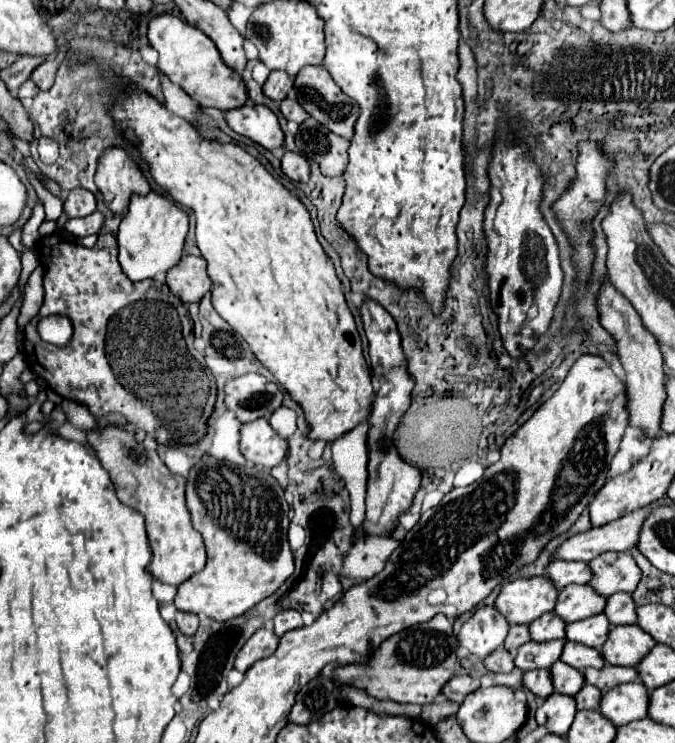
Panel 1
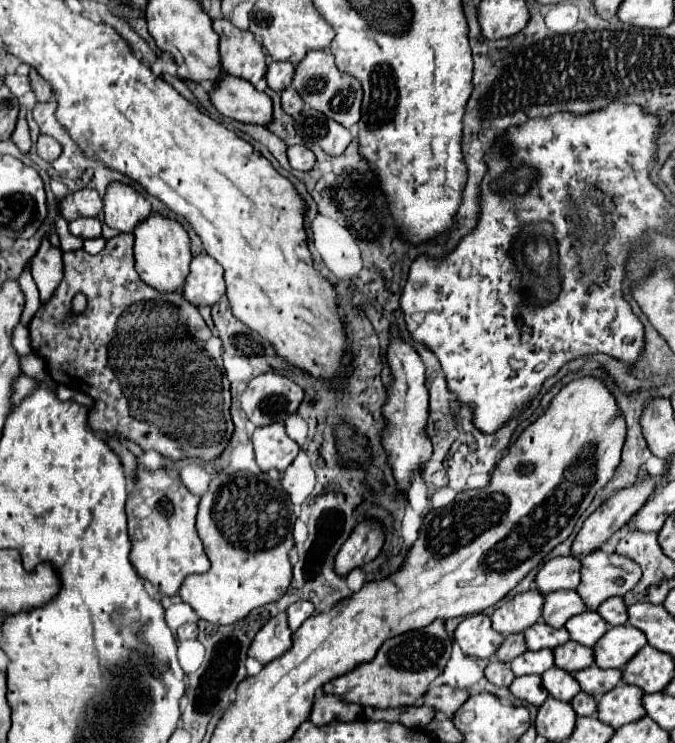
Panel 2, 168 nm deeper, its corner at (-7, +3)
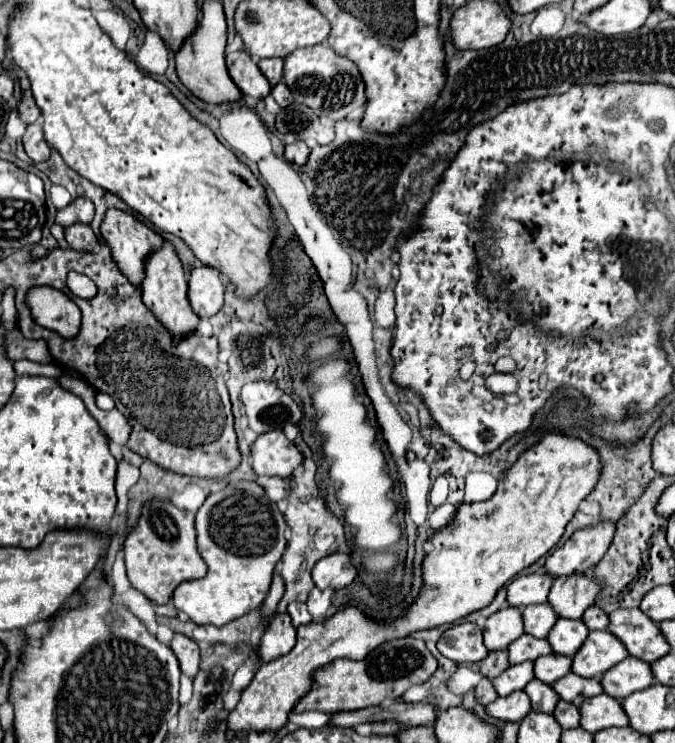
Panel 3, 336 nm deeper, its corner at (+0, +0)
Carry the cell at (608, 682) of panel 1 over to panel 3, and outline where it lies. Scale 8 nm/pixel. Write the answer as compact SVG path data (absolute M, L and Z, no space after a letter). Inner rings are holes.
M573 672L567 674L565 678L557 680L553 684L553 688L561 696L561 700L567 700L567 702L571 702L575 706L579 706L583 700L603 692L603 686L601 686L601 682L597 678L583 678L583 676L577 676Z

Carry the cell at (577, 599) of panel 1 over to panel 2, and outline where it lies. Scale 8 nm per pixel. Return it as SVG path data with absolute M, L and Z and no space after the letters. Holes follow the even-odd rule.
M556 591L544 597L542 621L554 629L560 629L564 627L564 621L584 611L586 605L580 601L576 591Z

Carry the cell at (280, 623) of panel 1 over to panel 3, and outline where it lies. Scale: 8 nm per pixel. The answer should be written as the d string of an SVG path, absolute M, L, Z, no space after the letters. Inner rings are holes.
M291 602L291 604L289 604L289 608L287 608L287 612L289 612L291 622L293 622L293 626L295 626L295 628L297 628L297 626L301 626L301 624L311 622L311 616L309 616L309 612L307 612L307 606L305 606L305 604L301 604L301 602Z

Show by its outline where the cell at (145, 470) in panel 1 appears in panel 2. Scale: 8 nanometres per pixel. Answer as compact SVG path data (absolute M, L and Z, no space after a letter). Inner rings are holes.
M156 469L156 471L142 471L138 473L138 479L132 487L132 497L126 505L128 513L128 535L130 535L130 561L136 567L138 575L146 581L150 581L154 587L160 589L162 595L176 595L180 583L184 581L186 575L190 573L204 573L210 569L210 559L204 553L202 541L196 533L196 509L198 509L198 497L192 495L186 487L184 491L178 491L180 487L178 477L170 477L166 469Z

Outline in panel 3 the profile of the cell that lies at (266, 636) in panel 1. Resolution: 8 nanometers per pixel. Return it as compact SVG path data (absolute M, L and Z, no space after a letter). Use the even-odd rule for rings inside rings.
M287 612L277 614L267 624L267 628L259 640L257 656L261 658L261 662L271 662L271 660L291 652L293 646L295 646L295 628L291 626L291 618Z

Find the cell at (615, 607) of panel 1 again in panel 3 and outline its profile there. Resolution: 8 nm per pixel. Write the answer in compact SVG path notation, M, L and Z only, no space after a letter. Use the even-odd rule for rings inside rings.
M591 606L585 610L583 622L591 628L591 630L605 630L609 626L609 616L599 608L599 606Z

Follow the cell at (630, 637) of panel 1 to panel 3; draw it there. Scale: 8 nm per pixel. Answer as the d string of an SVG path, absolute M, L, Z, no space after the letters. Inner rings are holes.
M589 632L585 644L573 658L573 672L583 678L601 678L613 664L625 660L629 652L621 642L609 632Z

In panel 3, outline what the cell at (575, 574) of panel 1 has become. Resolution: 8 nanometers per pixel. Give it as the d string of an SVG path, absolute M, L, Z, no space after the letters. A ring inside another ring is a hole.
M535 572L535 574L523 574L517 576L507 586L507 602L509 606L529 606L529 604L541 604L547 602L549 588L553 586L553 576L547 572Z

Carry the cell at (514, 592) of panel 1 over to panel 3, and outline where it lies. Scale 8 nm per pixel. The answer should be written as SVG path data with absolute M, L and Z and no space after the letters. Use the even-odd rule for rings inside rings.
M505 606L491 614L485 622L483 642L487 650L507 650L523 634L523 612L515 606Z

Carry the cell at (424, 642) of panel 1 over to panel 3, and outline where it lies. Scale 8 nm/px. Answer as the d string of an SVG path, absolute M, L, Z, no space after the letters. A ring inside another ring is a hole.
M405 636L405 638L381 644L361 662L335 660L329 666L321 668L319 672L315 672L313 688L297 702L293 710L295 712L319 710L319 712L335 714L345 710L379 706L383 700L401 698L411 686L427 682L435 670L437 670L437 660L433 658L425 642L413 636Z

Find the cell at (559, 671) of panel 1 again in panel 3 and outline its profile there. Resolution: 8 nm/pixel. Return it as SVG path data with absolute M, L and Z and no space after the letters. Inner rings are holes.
M533 678L533 682L527 684L525 692L529 694L531 700L531 708L537 712L553 712L553 708L559 702L559 694L545 682Z

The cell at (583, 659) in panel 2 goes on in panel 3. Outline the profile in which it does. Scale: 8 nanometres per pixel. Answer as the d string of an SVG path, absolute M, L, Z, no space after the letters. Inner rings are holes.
M547 654L535 660L535 678L539 678L545 684L553 684L559 678L567 676L571 672L573 660L563 654Z

